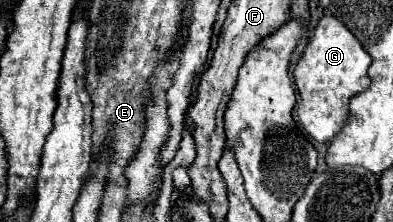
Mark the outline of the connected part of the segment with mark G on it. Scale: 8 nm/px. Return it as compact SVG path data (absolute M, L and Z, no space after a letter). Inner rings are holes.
M323 16L319 20L319 24L317 24L307 48L303 50L303 56L301 56L295 72L293 72L297 90L301 96L301 100L297 104L297 116L309 136L313 136L317 142L329 142L343 128L347 114L349 114L349 98L355 96L357 92L363 92L369 86L367 68L371 66L371 62L373 62L371 56L363 50L359 40L337 18Z

